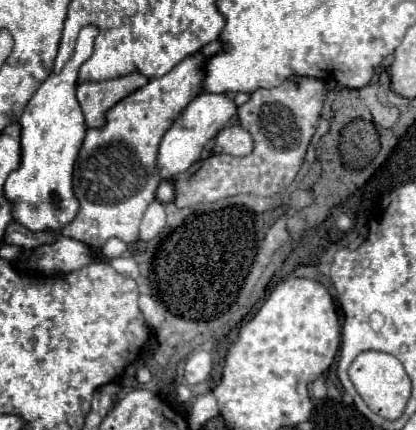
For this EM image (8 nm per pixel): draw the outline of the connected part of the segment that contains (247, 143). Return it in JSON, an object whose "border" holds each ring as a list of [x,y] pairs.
{"border":[[[231,125],[219,131],[215,137],[213,153],[229,153],[229,155],[249,155],[253,151],[253,137],[241,125]]]}

